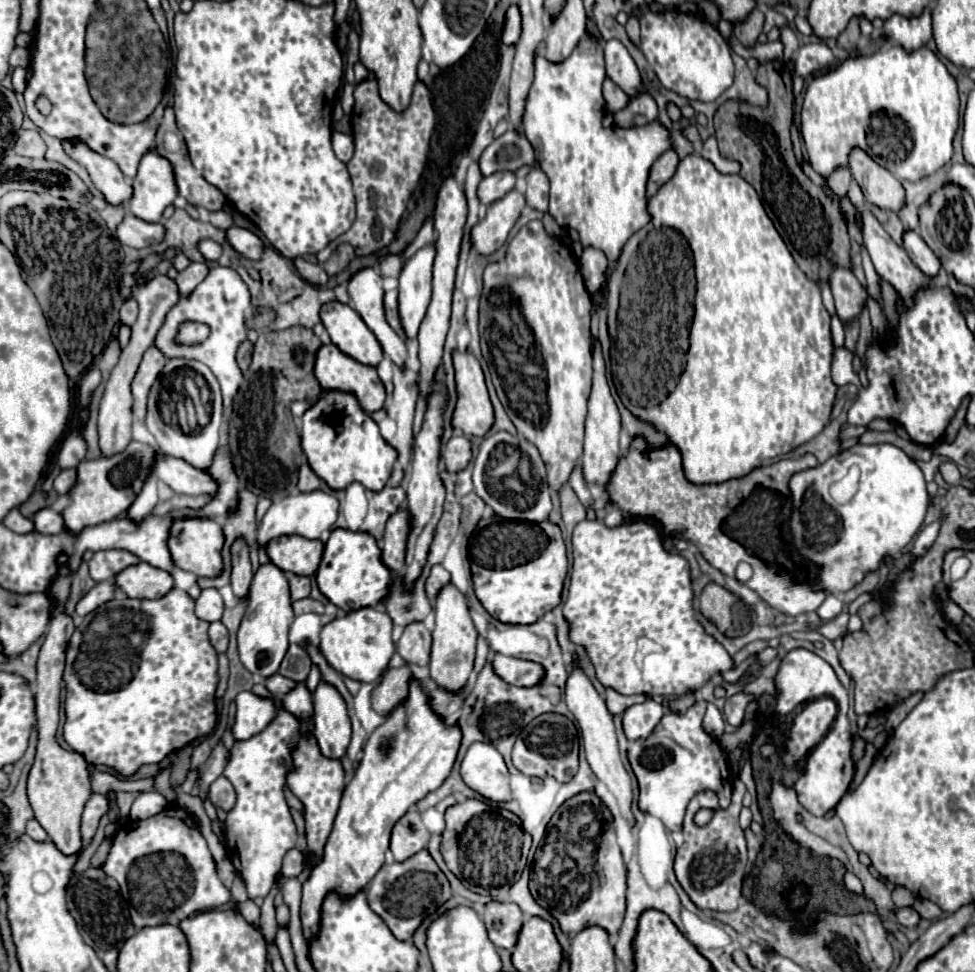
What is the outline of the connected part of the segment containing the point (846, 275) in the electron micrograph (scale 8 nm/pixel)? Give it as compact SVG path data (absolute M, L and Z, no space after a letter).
M835 269L831 273L831 291L837 305L837 317L849 325L861 315L867 305L867 291L849 269Z

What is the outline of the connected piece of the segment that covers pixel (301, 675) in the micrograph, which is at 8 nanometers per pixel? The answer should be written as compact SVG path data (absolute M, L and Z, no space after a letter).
M291 645L283 663L281 663L281 669L279 673L287 679L293 679L293 681L305 681L307 675L311 671L311 659L307 655L307 651L301 647L301 645Z

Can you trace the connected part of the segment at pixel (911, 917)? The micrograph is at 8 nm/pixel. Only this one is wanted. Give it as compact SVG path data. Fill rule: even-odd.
M903 907L903 909L897 909L897 913L895 913L895 917L897 917L897 923L899 925L903 925L903 927L907 927L907 929L915 929L917 927L917 923L919 923L919 913L913 909L913 907Z

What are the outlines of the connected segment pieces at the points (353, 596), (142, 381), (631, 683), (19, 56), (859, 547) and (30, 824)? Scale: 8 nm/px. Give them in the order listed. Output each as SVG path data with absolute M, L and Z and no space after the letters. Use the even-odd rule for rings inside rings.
M349 529L331 531L317 569L317 585L333 605L347 613L361 607L375 607L385 599L389 583L391 571L381 563L381 549L371 535Z
M151 345L143 355L143 361L141 361L141 365L137 369L137 375L133 379L133 385L131 385L133 397L135 397L133 413L139 417L139 421L145 419L145 403L147 403L149 389L155 383L159 371L165 367L165 363L167 363L167 357L155 345Z
M581 521L577 523L573 531L573 571L571 571L571 585L569 585L569 595L563 605L563 617L569 623L569 641L583 647L587 657L591 659L595 667L595 675L603 687L611 687L621 695L661 695L661 697L679 697L683 693L695 691L701 685L709 681L715 673L735 669L735 661L729 657L729 653L713 639L709 637L703 627L695 619L695 609L693 609L693 589L691 589L691 577L689 577L689 563L681 555L669 555L663 545L657 527L645 521L633 521L633 523L623 523L615 529L605 527L601 521Z
M13 49L11 67L27 67L29 65L29 49Z
M857 443L817 467L795 473L789 481L789 491L791 545L805 561L817 565L817 577L811 587L827 595L847 593L867 573L877 571L887 557L897 555L917 535L929 507L921 469L899 447L889 443ZM849 465L861 469L859 491L849 503L839 505L831 499L829 487L847 473Z
M31 819L27 821L27 831L25 831L29 837L33 837L35 841L47 841L47 831L43 831L43 827L39 825L37 819Z

